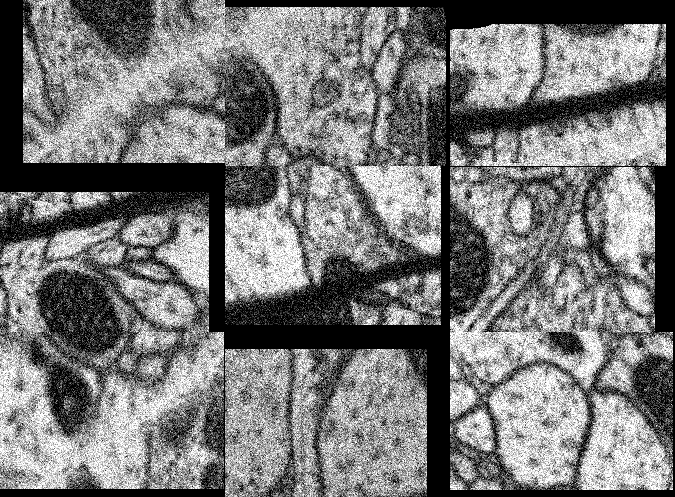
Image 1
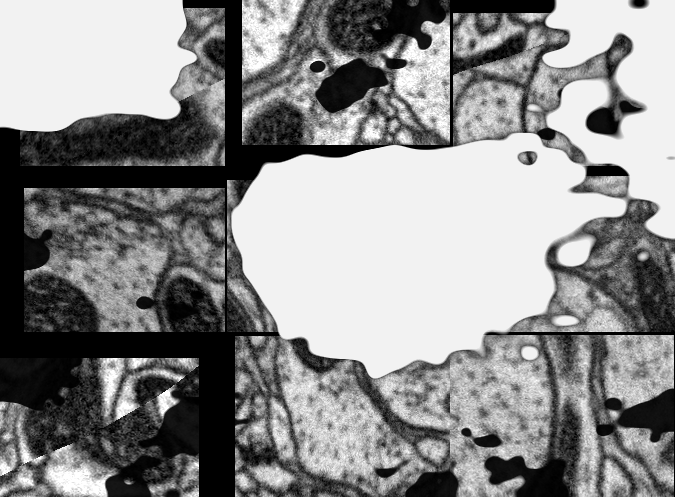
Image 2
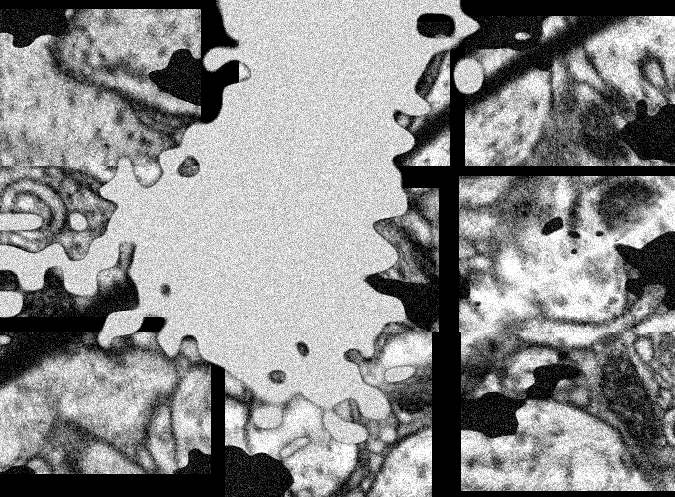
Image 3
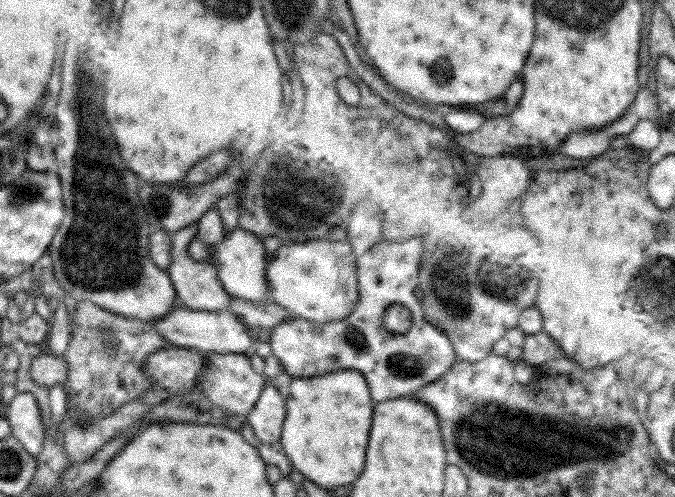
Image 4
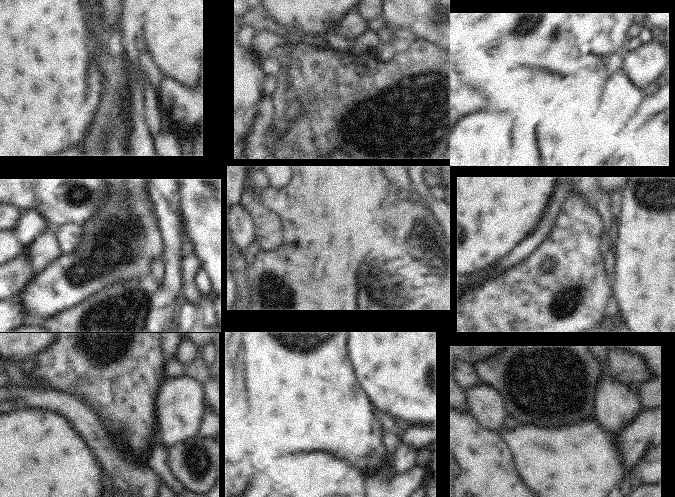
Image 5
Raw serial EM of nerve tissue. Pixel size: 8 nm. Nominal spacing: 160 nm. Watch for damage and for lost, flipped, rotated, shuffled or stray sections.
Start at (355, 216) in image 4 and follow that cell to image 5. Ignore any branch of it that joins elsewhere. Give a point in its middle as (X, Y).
(485, 406)

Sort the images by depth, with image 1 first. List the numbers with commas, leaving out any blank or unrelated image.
1, 5, 4, 2, 3

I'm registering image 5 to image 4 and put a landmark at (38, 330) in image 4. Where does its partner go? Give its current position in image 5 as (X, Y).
(181, 327)

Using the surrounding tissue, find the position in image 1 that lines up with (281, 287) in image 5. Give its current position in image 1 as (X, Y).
(354, 111)

